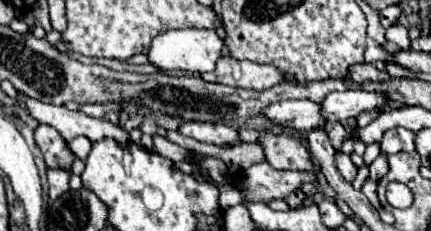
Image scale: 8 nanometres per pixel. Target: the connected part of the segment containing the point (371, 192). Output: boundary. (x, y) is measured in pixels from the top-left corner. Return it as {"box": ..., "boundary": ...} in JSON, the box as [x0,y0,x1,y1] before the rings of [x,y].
{"box":[361,180,381,210],"boundary":[[[365,180],[365,184],[363,184],[363,188],[361,188],[361,192],[369,198],[369,202],[377,208],[377,210],[381,210],[381,204],[379,204],[379,198],[377,198],[377,192],[375,192],[375,188],[377,188],[377,184],[375,182],[371,182],[371,180]]]}

